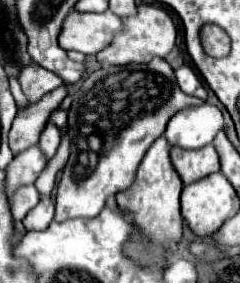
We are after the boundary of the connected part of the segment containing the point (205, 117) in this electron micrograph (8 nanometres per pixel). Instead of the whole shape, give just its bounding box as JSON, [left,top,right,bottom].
[164,103,224,149]

